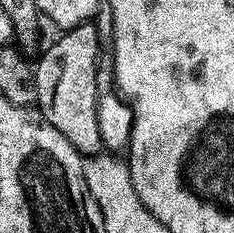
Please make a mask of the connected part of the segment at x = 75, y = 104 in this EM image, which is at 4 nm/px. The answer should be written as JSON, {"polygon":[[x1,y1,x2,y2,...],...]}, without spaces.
{"polygon":[[93,23,77,25,66,29,61,38,35,61,37,75,36,108,75,147,82,155,97,155,103,146,99,135,99,119,97,118,97,58,102,56,103,42,97,34,97,26]]}

